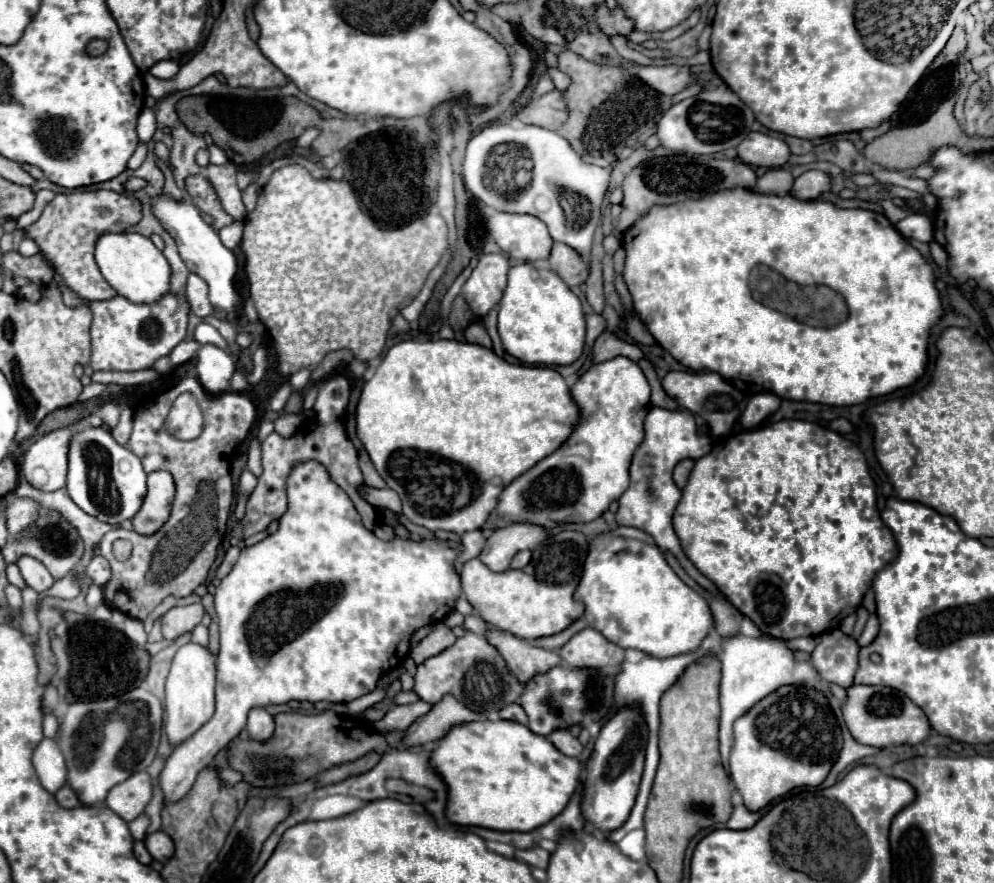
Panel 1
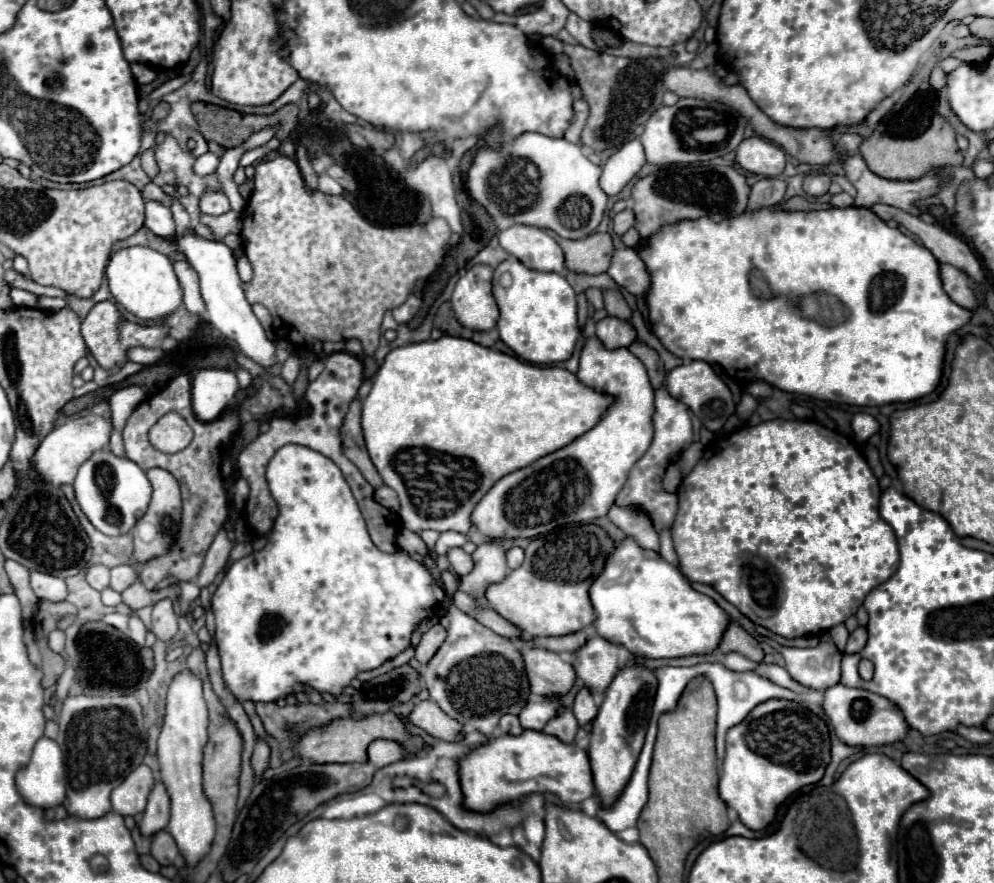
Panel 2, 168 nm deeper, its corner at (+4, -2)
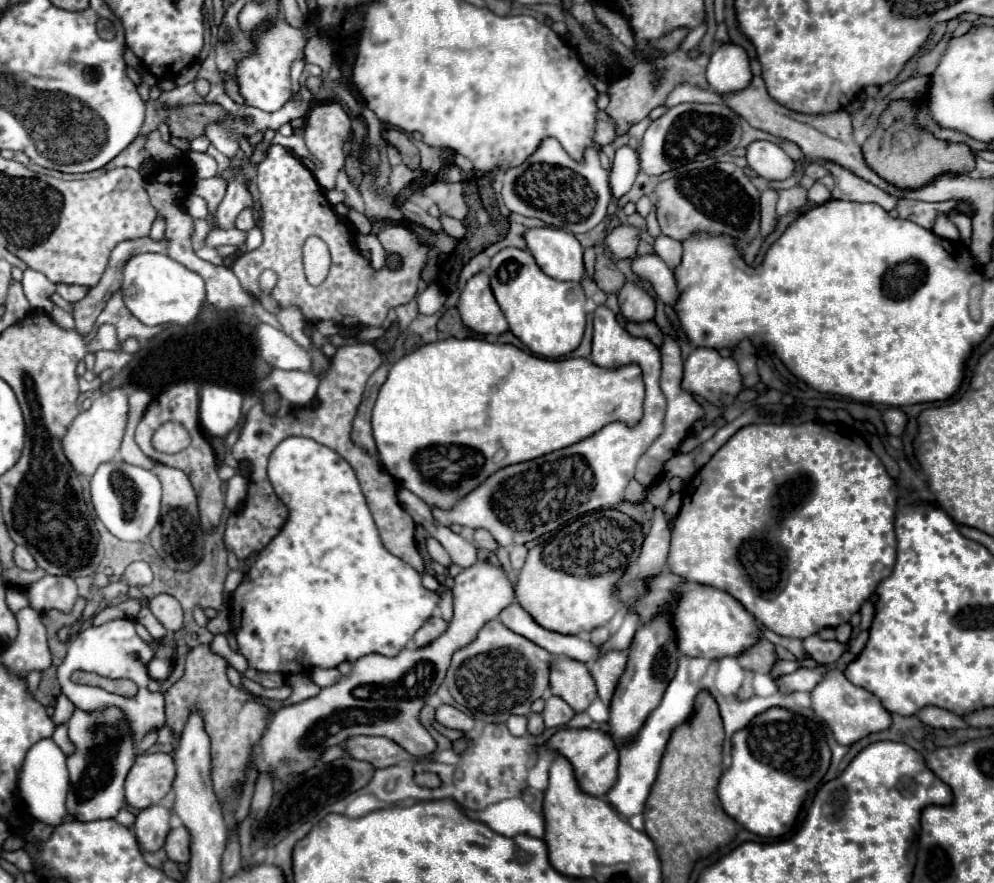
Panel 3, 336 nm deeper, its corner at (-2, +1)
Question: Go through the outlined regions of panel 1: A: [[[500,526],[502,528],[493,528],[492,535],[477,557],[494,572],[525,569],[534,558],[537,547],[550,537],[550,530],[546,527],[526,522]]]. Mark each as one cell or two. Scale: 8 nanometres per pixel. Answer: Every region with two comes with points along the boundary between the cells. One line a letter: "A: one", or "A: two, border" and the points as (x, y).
A: two, border (533, 552), (528, 549), (519, 551), (511, 559), (509, 568)

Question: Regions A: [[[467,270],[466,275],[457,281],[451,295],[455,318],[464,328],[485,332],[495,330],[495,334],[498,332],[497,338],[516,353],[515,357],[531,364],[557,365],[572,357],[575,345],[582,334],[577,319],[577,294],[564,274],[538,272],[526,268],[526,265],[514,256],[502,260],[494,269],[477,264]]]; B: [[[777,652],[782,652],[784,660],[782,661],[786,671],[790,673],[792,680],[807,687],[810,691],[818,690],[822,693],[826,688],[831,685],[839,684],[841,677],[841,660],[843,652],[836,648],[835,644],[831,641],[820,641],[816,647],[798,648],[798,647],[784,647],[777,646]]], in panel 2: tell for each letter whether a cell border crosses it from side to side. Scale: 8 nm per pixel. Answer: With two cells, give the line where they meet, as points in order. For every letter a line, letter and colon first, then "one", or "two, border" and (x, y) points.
A: two, border (493, 269), (490, 277), (490, 287), (498, 309), (495, 330)
B: one

